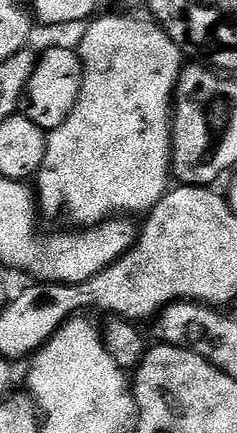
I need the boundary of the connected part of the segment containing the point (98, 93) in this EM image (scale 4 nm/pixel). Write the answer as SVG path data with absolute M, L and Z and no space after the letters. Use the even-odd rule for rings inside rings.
M95 16L85 26L80 48L80 99L76 99L72 115L60 127L49 130L44 163L36 174L41 212L58 217L66 209L74 227L89 227L119 215L134 215L130 213L149 214L172 185L172 110L174 90L184 68L182 49L153 20L102 16Z

